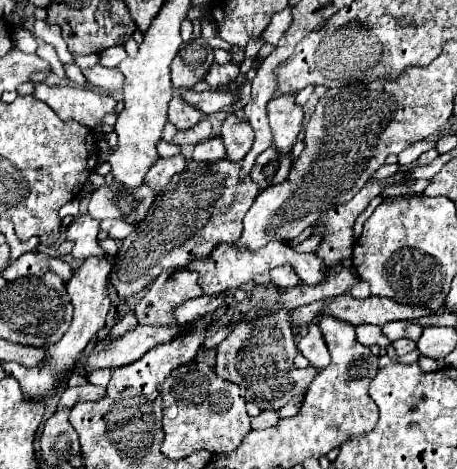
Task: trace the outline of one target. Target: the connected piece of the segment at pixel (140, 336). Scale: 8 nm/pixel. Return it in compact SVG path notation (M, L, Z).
M137 325L135 329L127 331L123 337L117 337L117 339L105 337L87 355L85 371L91 373L91 371L103 369L103 367L115 369L115 367L133 363L141 355L145 355L145 351L149 351L151 347L155 347L159 343L165 343L167 339L173 339L183 329L185 327L173 327L171 331L167 331L167 327Z

